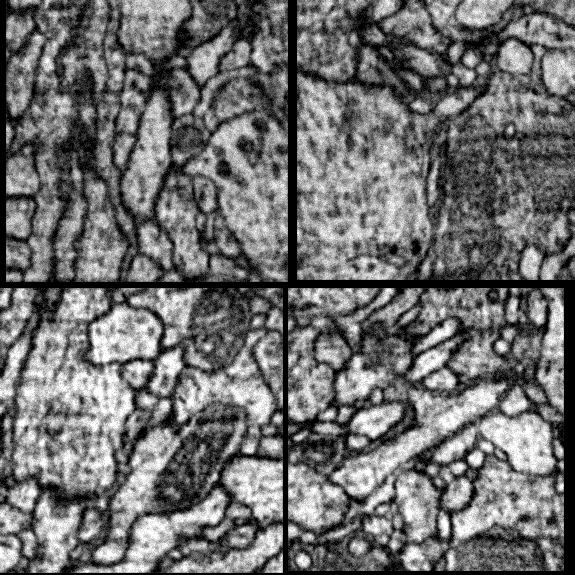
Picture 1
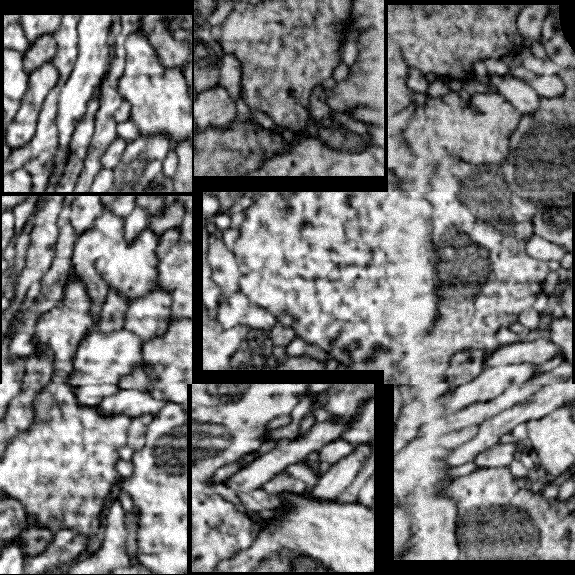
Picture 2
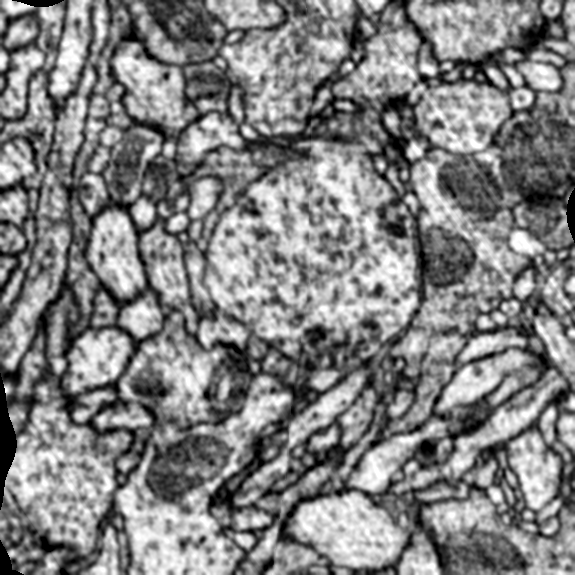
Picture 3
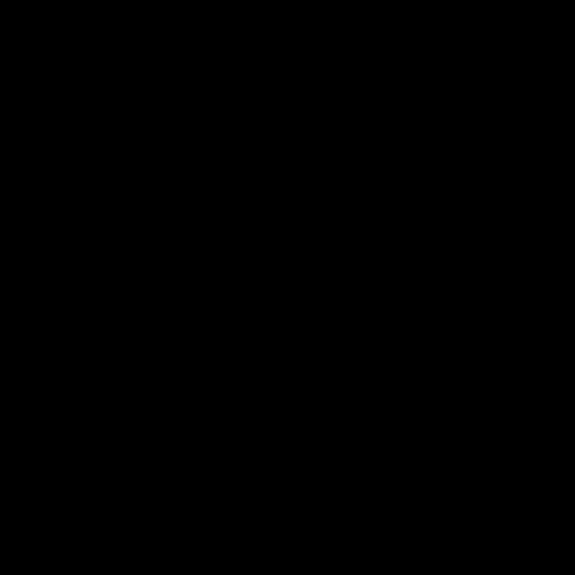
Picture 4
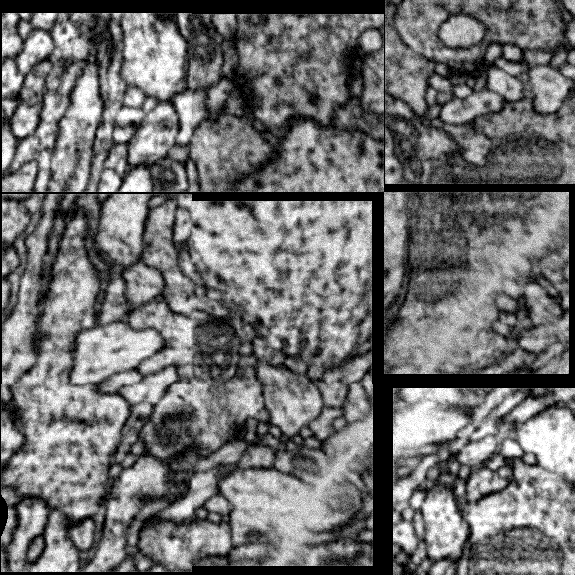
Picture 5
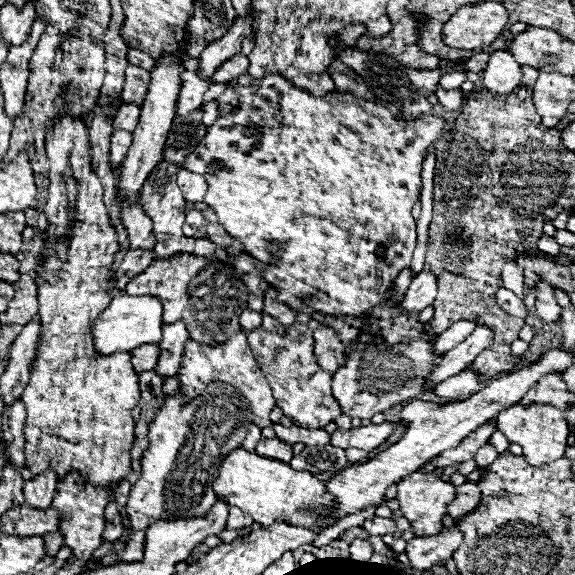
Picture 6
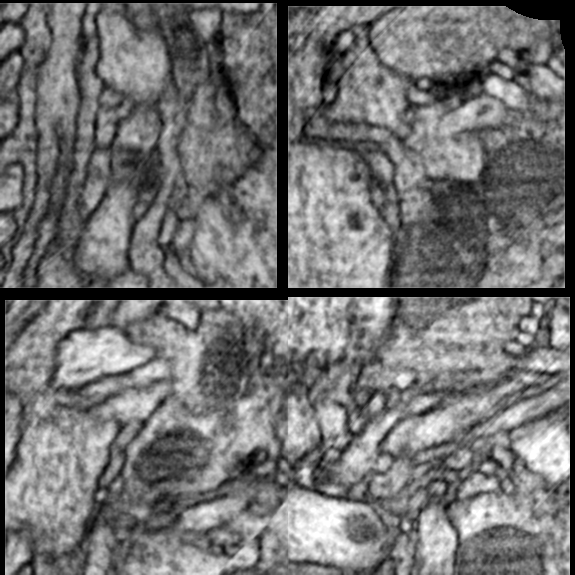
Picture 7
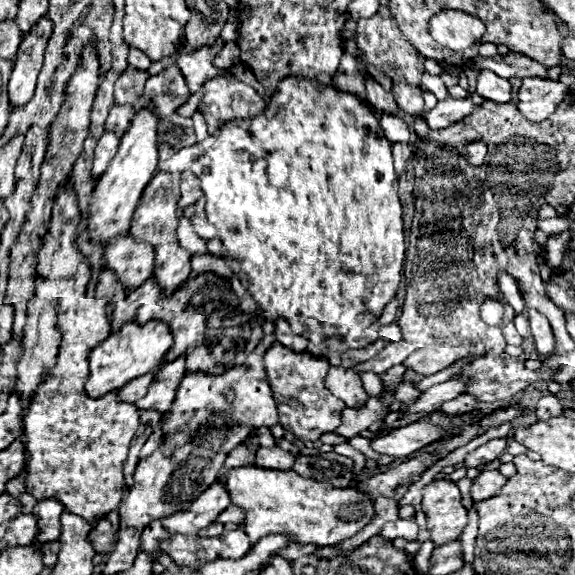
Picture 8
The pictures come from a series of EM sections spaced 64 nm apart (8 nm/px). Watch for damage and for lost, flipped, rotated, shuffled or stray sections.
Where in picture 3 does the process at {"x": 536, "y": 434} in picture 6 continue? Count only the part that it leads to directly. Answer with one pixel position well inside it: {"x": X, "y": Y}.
{"x": 540, "y": 474}

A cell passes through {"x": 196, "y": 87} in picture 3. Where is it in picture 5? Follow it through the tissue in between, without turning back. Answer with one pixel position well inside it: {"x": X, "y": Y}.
{"x": 204, "y": 48}

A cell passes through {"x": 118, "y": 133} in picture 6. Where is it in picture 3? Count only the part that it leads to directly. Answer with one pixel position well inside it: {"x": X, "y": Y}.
{"x": 93, "y": 193}

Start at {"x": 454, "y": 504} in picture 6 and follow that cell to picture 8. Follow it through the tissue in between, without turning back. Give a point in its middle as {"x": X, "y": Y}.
{"x": 490, "y": 482}

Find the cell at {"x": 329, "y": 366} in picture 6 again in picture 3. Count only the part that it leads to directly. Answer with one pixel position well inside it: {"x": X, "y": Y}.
{"x": 360, "y": 417}

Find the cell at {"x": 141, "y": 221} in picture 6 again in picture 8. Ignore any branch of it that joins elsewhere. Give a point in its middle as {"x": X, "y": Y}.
{"x": 135, "y": 265}

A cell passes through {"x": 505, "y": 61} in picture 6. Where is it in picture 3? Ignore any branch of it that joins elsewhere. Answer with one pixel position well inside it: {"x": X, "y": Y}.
{"x": 538, "y": 76}

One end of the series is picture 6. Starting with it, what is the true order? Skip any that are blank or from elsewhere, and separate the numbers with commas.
6, 1, 8, 5, 7, 2, 3

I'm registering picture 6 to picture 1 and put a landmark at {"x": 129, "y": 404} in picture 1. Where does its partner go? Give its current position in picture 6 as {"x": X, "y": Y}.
{"x": 131, "y": 393}

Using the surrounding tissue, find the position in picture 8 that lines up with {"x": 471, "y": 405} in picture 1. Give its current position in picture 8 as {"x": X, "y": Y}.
{"x": 502, "y": 417}

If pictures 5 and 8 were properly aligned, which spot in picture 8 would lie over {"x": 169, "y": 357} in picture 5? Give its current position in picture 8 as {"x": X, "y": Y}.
{"x": 173, "y": 355}

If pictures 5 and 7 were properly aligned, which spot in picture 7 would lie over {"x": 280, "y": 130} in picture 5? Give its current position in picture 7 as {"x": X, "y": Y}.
{"x": 260, "y": 128}

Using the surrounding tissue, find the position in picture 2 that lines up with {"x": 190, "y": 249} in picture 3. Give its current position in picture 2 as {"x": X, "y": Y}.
{"x": 217, "y": 241}

